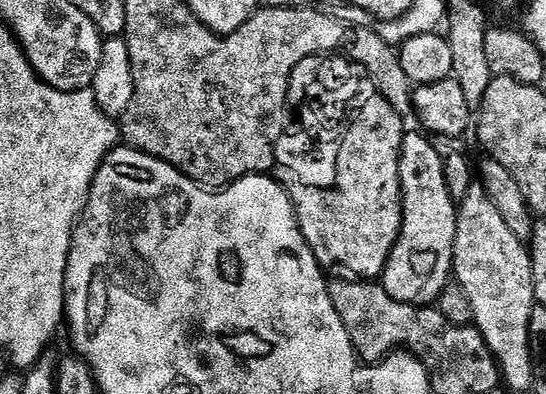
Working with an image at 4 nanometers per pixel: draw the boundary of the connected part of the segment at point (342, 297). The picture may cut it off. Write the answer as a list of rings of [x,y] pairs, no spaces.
[[[354,279],[329,280],[327,287],[334,308],[349,331],[350,340],[359,358],[368,365],[376,365],[388,359],[396,350],[408,343],[434,345],[435,356],[454,347],[454,331],[449,319],[437,307],[418,308],[415,304],[398,303],[381,284]]]

